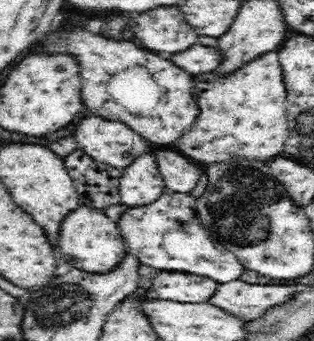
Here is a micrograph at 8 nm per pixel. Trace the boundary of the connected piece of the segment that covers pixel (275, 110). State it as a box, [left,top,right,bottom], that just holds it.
[171,52,290,166]

